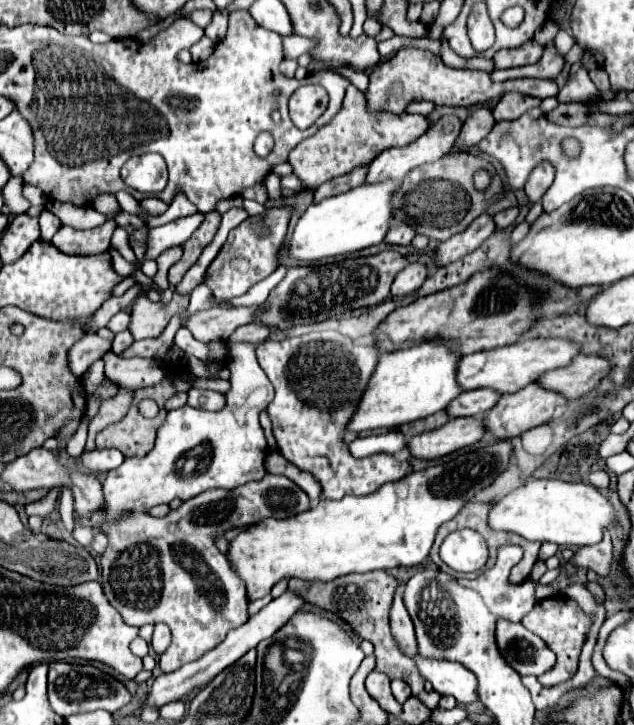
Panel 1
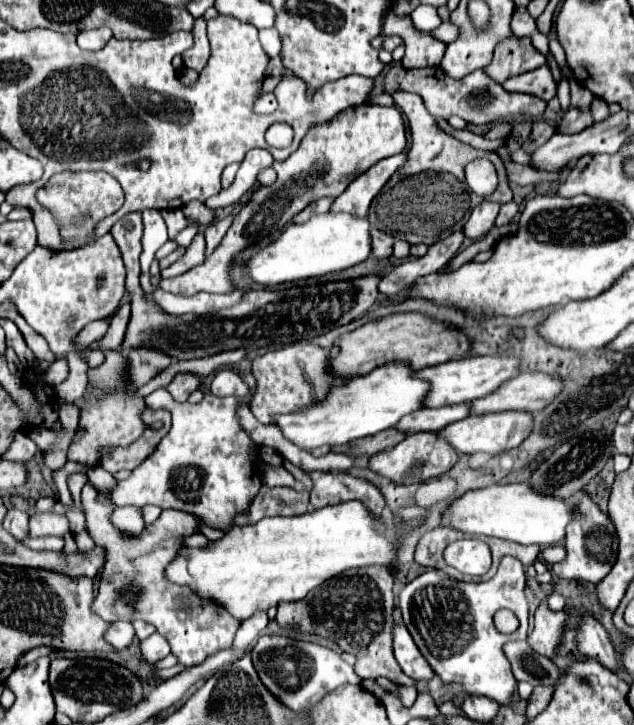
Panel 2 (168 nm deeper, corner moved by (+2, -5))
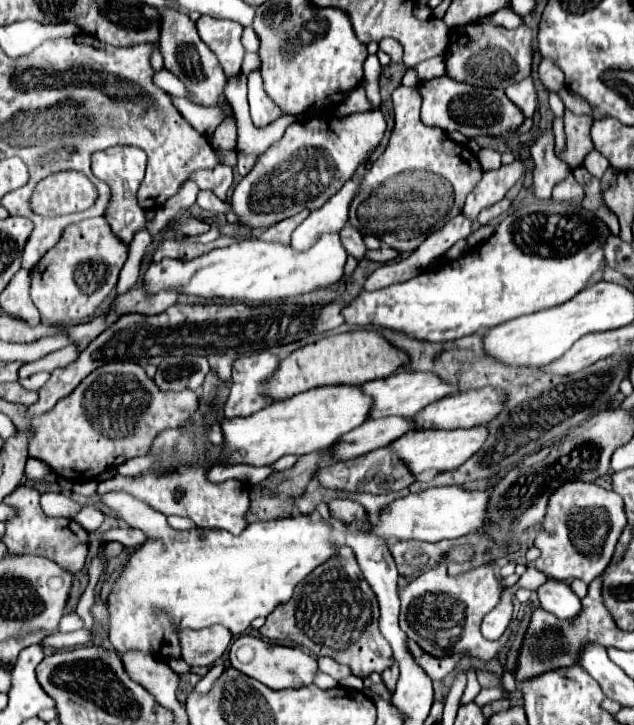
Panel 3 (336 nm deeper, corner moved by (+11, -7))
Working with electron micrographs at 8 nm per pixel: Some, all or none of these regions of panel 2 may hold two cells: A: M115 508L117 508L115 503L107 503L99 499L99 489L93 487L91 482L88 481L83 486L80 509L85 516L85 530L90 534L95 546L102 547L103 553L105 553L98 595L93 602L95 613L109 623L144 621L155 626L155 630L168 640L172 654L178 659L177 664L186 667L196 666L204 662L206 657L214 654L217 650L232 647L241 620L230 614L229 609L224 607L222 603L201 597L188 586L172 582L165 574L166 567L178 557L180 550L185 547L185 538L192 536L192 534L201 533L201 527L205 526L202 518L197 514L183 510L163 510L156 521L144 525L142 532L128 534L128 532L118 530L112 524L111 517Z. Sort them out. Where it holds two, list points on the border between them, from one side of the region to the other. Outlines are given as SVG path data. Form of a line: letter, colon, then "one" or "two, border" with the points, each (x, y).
A: one

